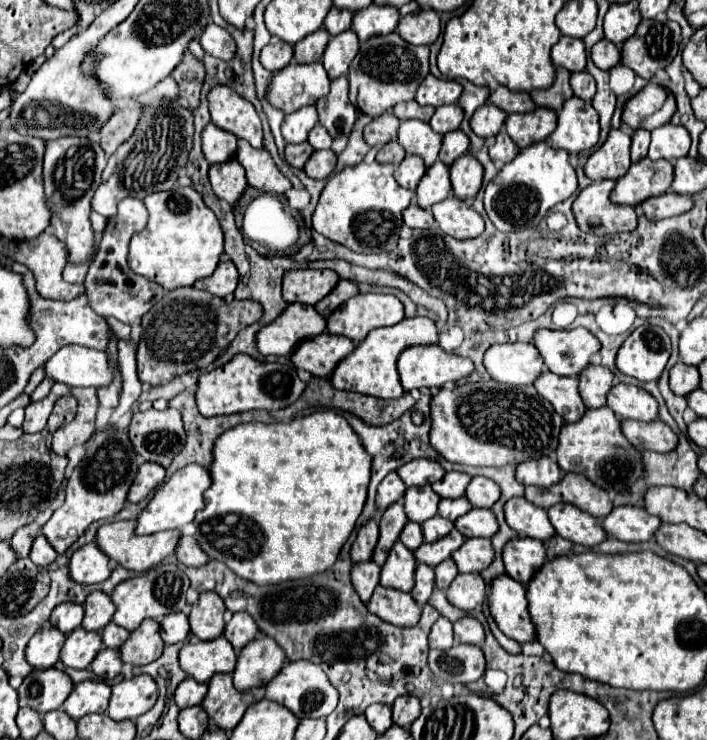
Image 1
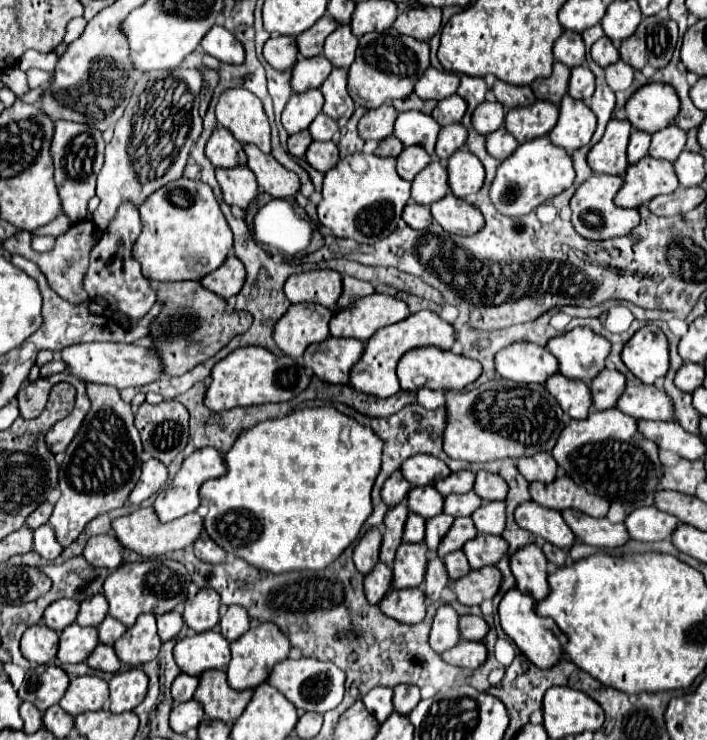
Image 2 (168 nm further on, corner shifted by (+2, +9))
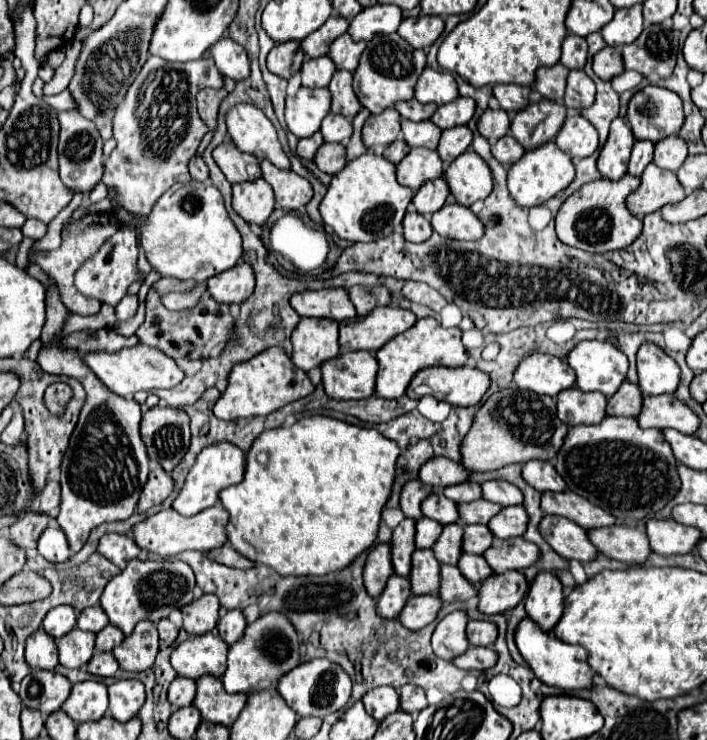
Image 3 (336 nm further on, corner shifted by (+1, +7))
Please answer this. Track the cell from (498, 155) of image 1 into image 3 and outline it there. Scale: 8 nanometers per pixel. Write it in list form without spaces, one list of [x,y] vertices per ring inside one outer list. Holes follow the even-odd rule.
[[[508,133],[504,135],[502,139],[498,139],[494,145],[492,145],[492,155],[502,163],[502,165],[512,165],[516,163],[522,155],[524,155],[524,147],[514,141],[514,137]]]

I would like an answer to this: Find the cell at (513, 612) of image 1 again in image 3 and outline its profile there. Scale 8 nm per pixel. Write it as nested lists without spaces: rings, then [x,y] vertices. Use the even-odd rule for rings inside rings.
[[[524,619],[518,629],[516,629],[516,645],[522,653],[522,657],[528,661],[530,669],[536,673],[536,677],[550,685],[550,687],[558,687],[562,691],[576,691],[576,689],[590,689],[594,683],[594,671],[590,669],[588,661],[586,661],[586,649],[582,649],[580,645],[570,645],[564,641],[558,641],[556,637],[552,637],[550,633],[544,633],[532,619]]]

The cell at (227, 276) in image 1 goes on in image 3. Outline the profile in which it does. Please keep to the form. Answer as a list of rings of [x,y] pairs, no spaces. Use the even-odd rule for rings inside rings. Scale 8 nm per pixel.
[[[238,263],[236,267],[214,275],[208,279],[208,291],[218,303],[244,303],[254,291],[254,271],[248,263]]]

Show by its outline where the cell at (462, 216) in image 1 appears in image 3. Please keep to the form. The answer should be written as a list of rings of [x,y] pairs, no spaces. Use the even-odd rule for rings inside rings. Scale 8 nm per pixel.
[[[448,201],[440,211],[432,215],[432,229],[448,239],[476,241],[484,235],[484,225],[480,219],[464,205]]]

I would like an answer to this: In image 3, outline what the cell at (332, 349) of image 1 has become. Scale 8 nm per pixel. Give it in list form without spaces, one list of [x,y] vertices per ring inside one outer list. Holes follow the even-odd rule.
[[[342,353],[322,365],[322,383],[332,399],[366,399],[374,395],[376,373],[374,353]]]

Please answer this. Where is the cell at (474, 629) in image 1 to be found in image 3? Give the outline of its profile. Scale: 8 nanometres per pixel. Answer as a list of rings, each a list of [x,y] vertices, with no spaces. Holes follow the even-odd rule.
[[[470,621],[468,623],[468,641],[472,645],[492,645],[498,637],[498,627],[490,621]]]

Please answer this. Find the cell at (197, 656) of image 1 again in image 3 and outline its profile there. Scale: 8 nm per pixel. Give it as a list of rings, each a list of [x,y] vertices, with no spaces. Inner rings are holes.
[[[214,633],[188,637],[180,643],[170,657],[174,671],[182,677],[198,679],[202,675],[222,677],[226,669],[228,645]]]

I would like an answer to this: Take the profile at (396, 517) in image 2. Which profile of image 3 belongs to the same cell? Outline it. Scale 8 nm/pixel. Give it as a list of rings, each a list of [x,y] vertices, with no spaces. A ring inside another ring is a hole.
[[[404,519],[392,535],[392,563],[396,575],[408,577],[410,575],[410,557],[414,553],[414,533],[416,533],[416,521]]]

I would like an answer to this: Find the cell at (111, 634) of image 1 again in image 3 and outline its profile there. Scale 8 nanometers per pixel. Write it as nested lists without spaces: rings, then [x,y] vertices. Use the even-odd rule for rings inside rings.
[[[106,625],[98,635],[96,635],[96,649],[98,651],[112,651],[116,645],[120,645],[124,639],[124,633],[114,627],[114,625]]]

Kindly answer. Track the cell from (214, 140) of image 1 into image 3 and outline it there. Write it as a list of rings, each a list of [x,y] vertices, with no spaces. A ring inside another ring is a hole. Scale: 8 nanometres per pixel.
[[[226,139],[222,145],[218,145],[212,155],[232,185],[244,183],[244,181],[256,181],[262,177],[260,161],[254,155],[238,151],[230,139]]]

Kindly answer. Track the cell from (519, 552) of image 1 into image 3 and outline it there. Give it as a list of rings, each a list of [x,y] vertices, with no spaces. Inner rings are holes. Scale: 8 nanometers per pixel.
[[[542,571],[532,581],[526,597],[526,613],[542,631],[552,633],[564,613],[564,587],[556,575]]]

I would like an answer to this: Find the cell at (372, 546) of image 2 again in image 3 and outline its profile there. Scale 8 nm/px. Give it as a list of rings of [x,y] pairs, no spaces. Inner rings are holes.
[[[378,545],[368,553],[368,561],[364,567],[364,585],[370,593],[370,597],[380,597],[382,589],[386,587],[386,581],[390,579],[390,573],[394,573],[392,561],[390,561],[390,545]]]

